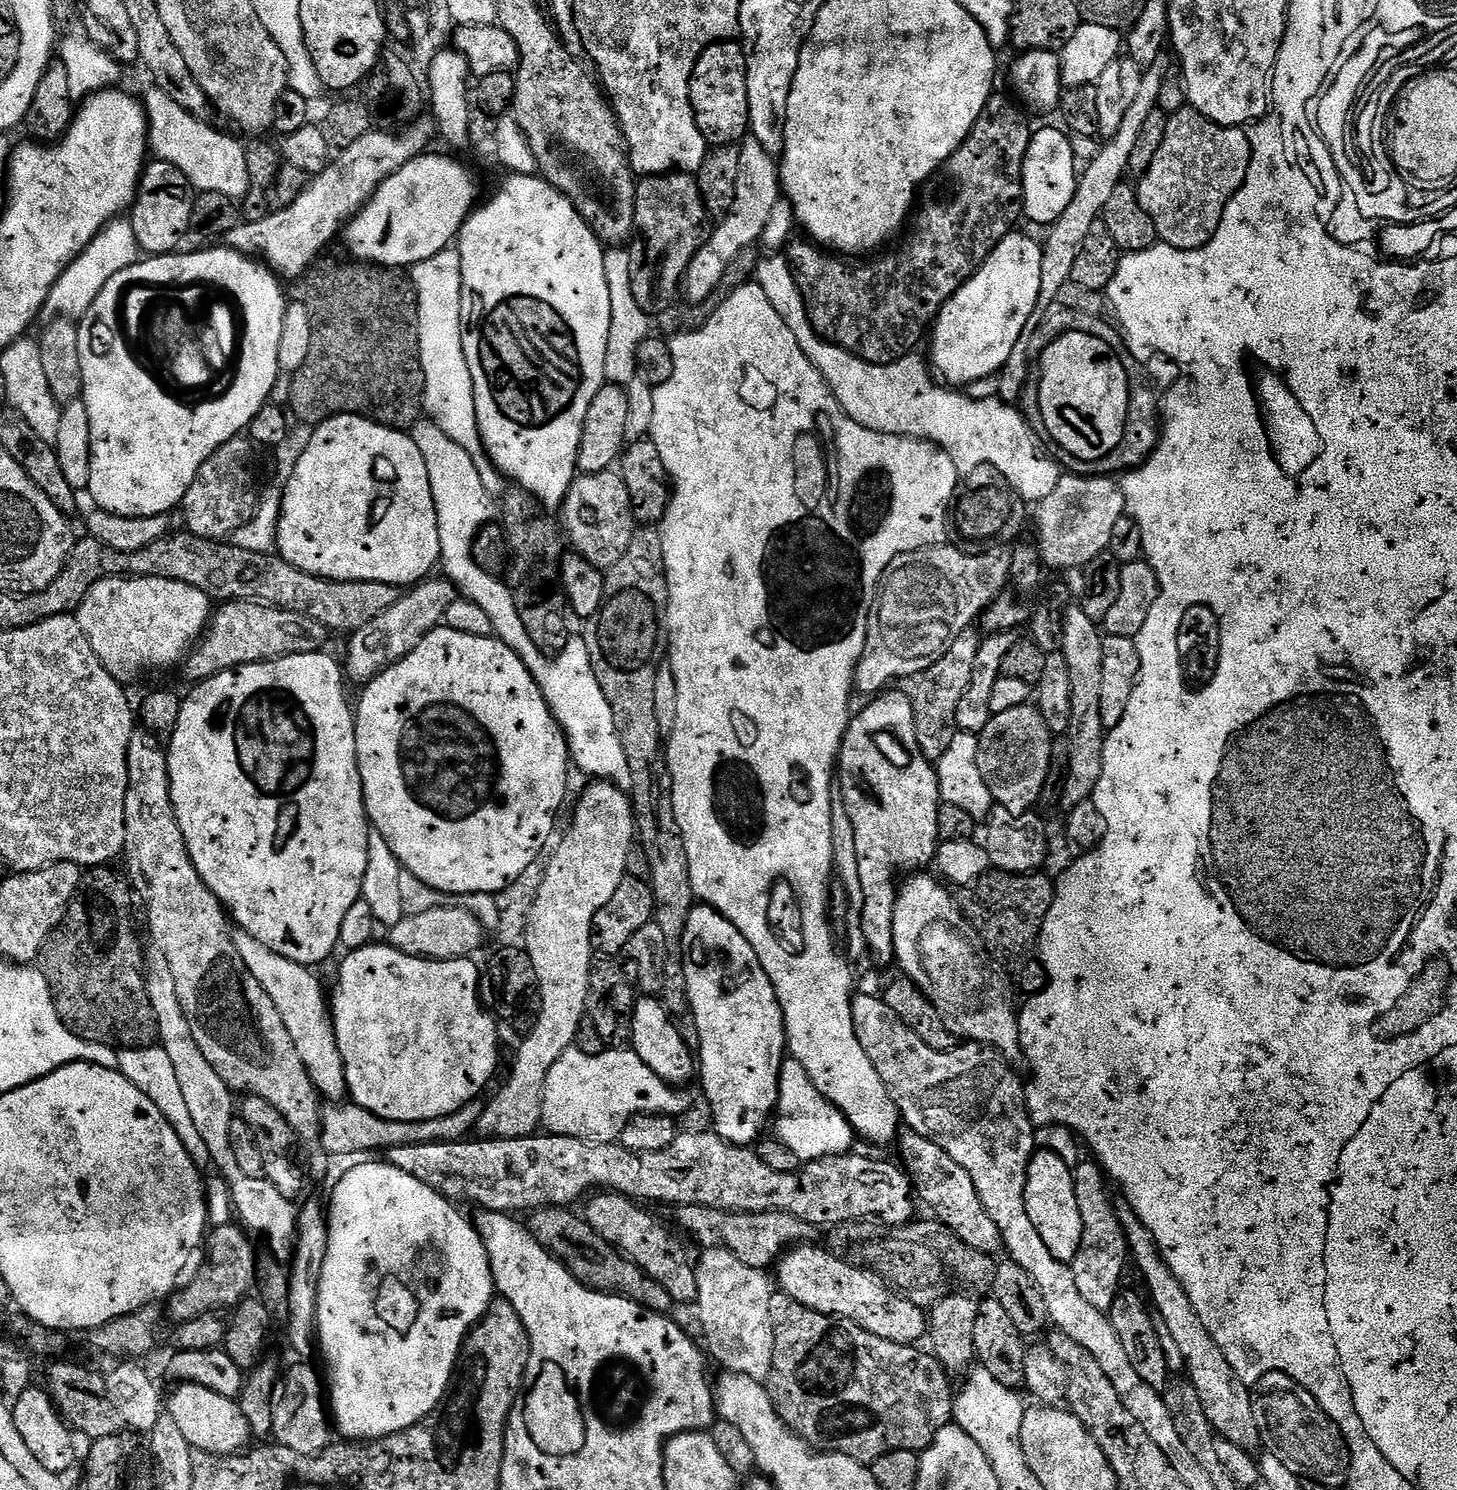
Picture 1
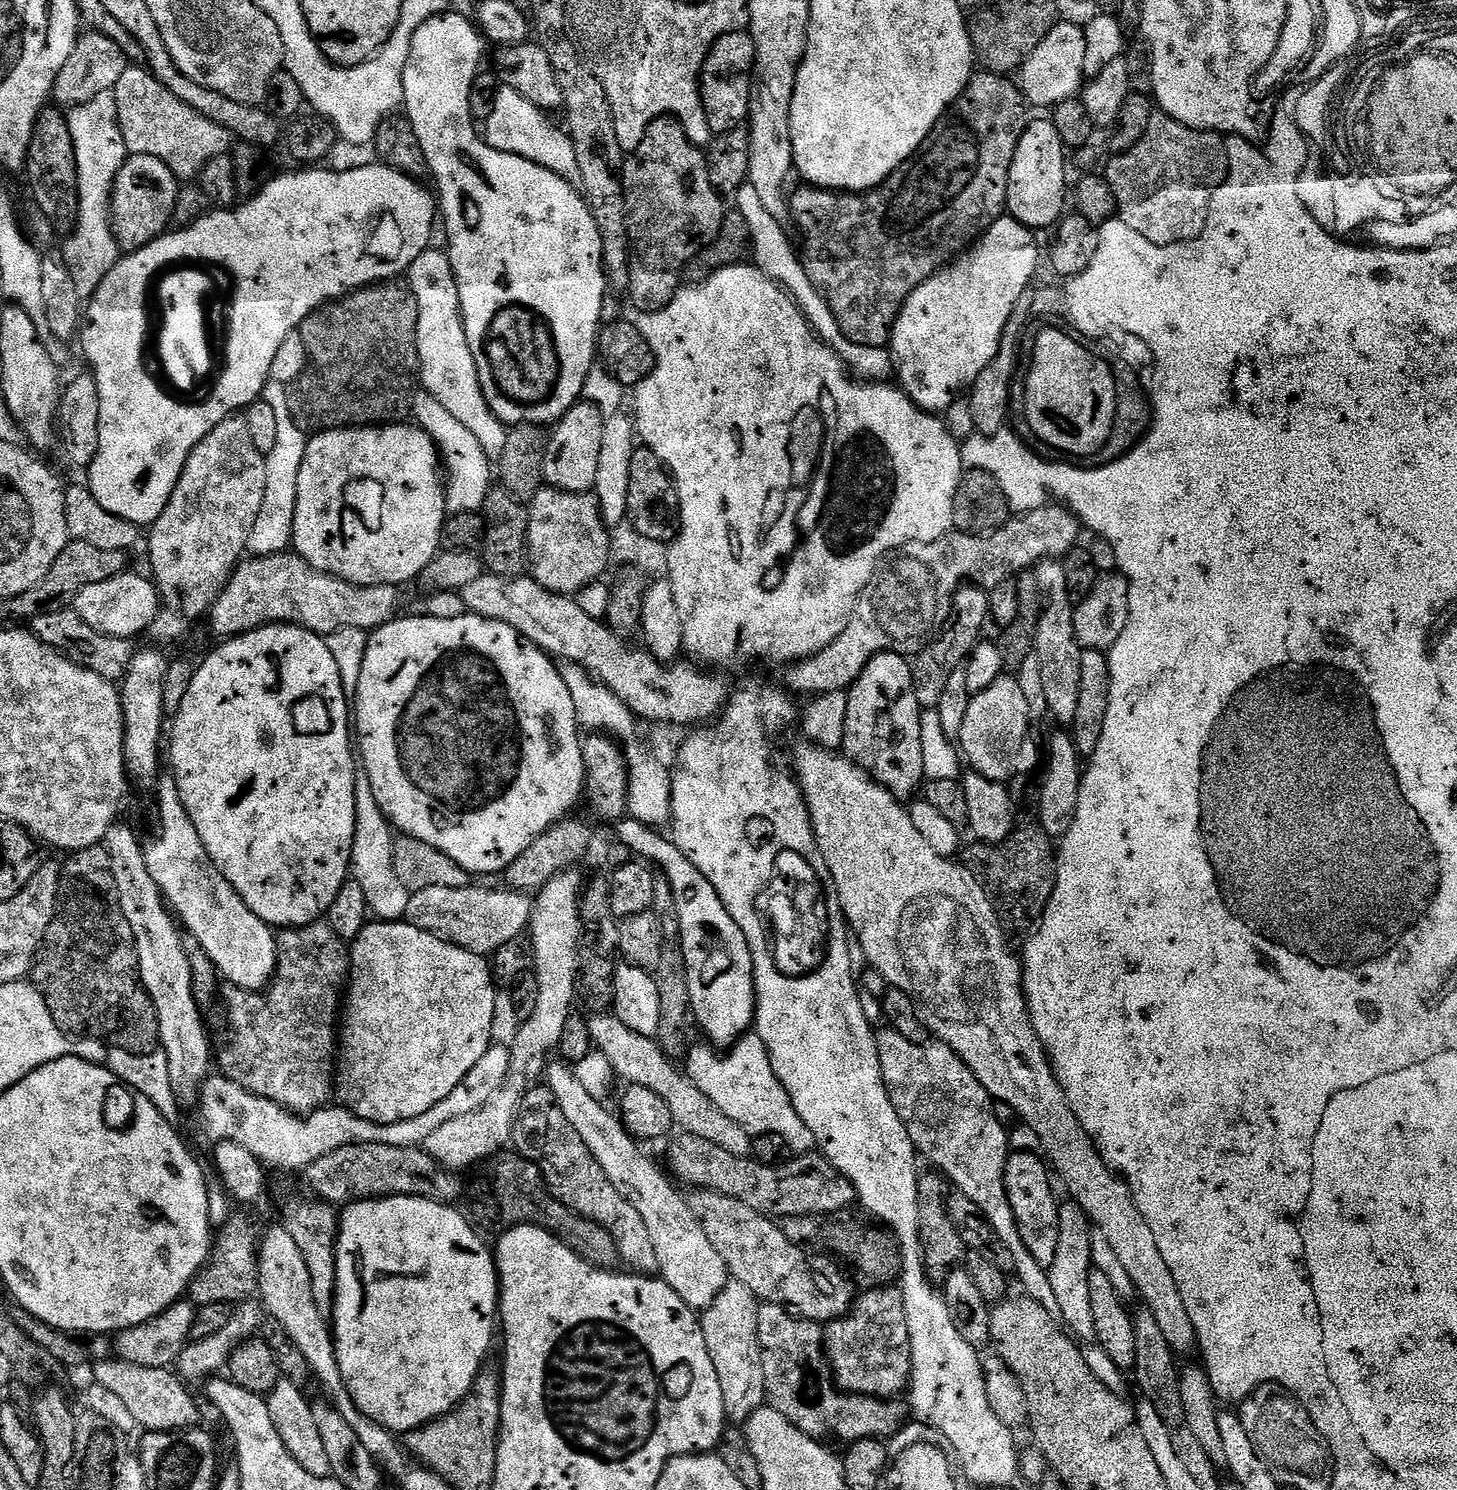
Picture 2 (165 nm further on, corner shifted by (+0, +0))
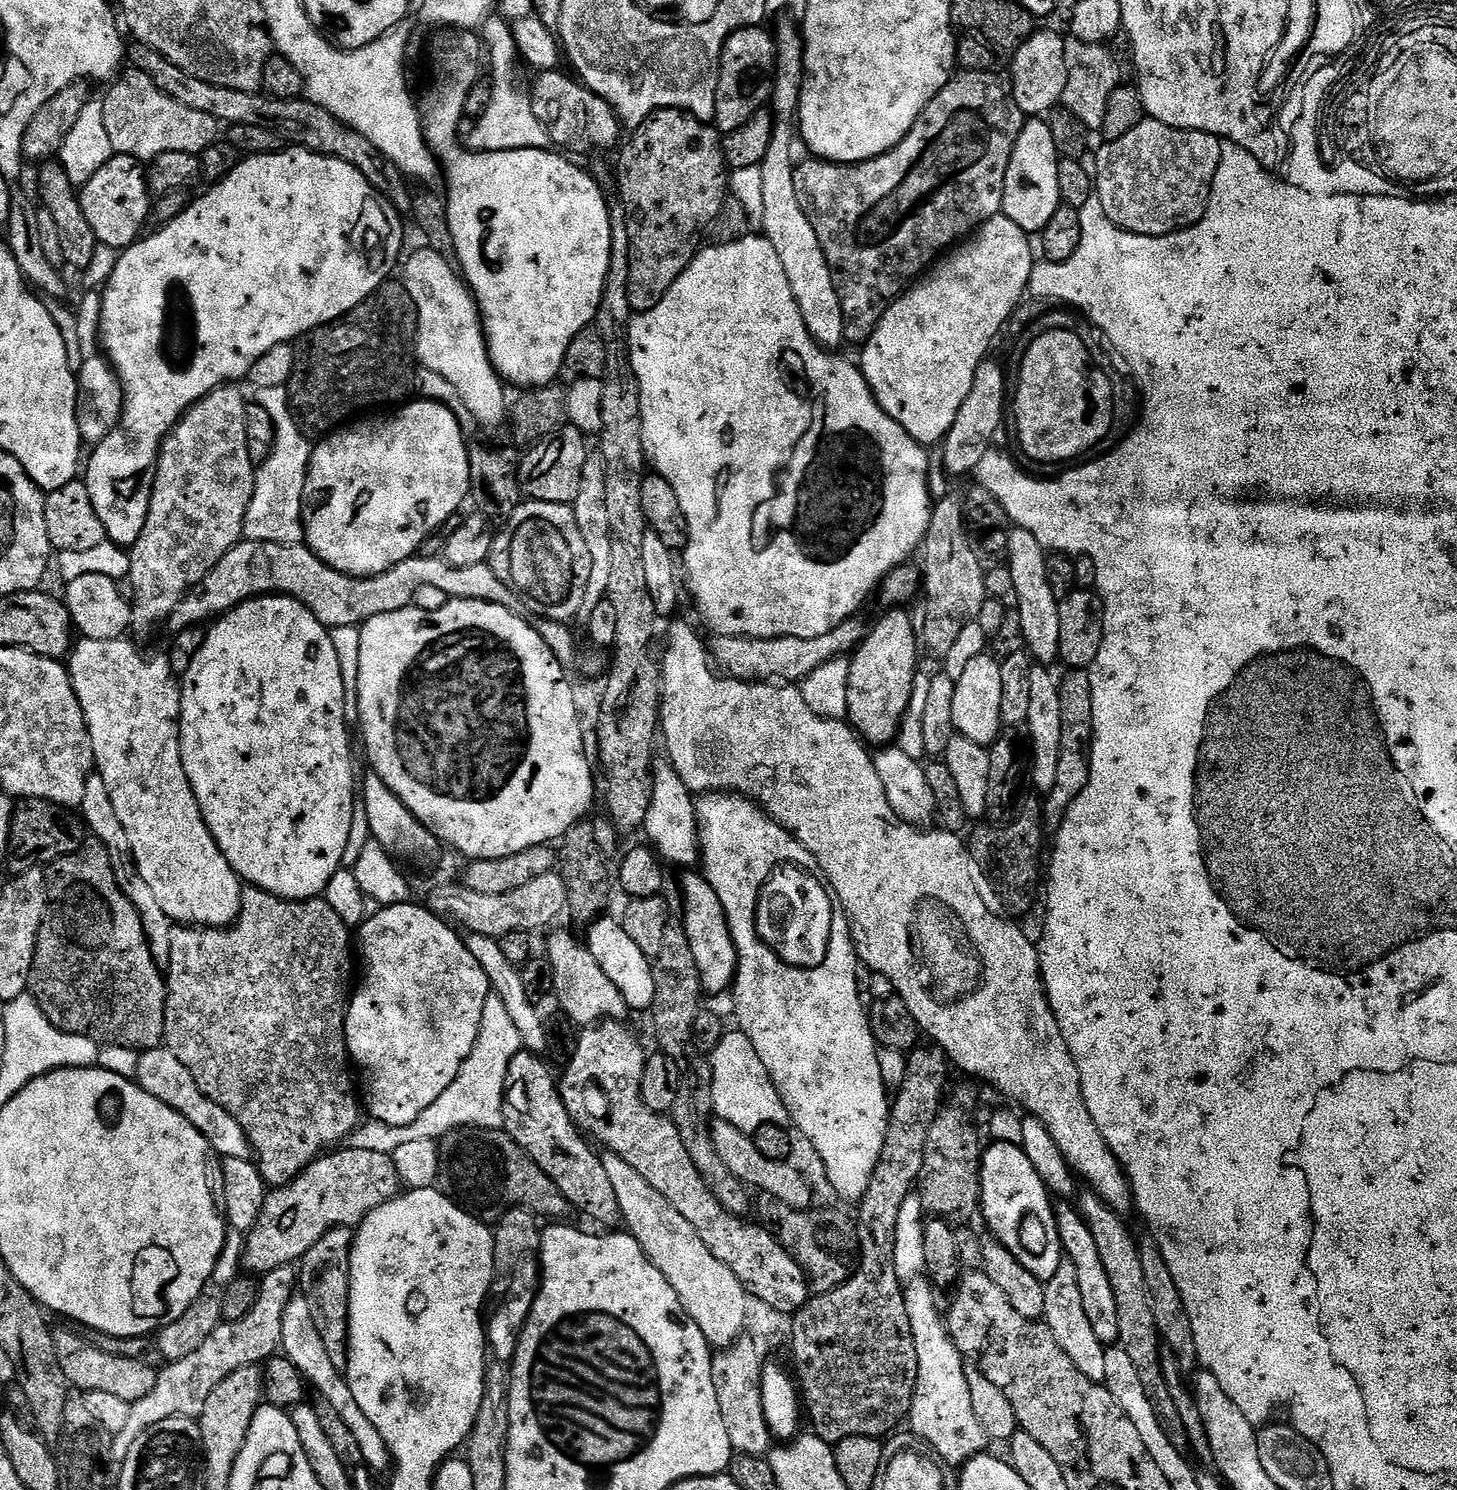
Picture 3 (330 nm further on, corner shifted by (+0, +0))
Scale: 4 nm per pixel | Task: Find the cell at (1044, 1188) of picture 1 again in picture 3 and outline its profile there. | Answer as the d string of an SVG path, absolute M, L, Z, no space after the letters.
M1002 1141L992 1142L989 1145L989 1148L987 1145L983 1149L980 1158L982 1220L984 1216L989 1230L992 1231L989 1233L998 1242L1002 1242L1002 1246L1006 1246L1006 1250L1010 1250L1010 1254L1014 1254L1014 1258L1018 1258L1018 1262L1022 1262L1022 1266L1026 1266L1026 1270L1030 1270L1030 1274L1034 1274L1034 1278L1047 1282L1050 1278L1054 1278L1054 1274L1058 1274L1058 1266L1062 1263L1062 1245L1056 1229L1053 1197L1042 1178L1038 1176L1038 1172L1027 1158L1021 1145Z

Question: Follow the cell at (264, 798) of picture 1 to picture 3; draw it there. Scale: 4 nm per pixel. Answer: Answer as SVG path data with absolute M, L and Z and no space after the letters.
M259 596L239 604L237 608L219 617L207 629L202 650L198 650L198 658L194 658L194 662L190 662L190 670L182 673L182 683L180 684L180 749L182 750L182 766L186 770L186 778L190 778L194 798L198 798L198 810L202 810L202 818L206 822L206 826L210 830L214 842L218 842L218 850L222 850L226 862L230 862L230 866L241 881L253 888L266 890L283 900L314 900L323 897L330 878L334 878L334 874L341 871L343 864L340 863L343 862L344 855L348 852L348 843L352 840L352 823L358 820L358 776L356 780L356 772L352 769L352 744L348 741L348 720L344 717L344 668L340 665L340 652L336 649L332 636L333 633L325 628L322 622L318 622L318 618L314 618L314 614L310 614L310 610L306 610L306 606L302 606L302 602L298 602L289 596Z

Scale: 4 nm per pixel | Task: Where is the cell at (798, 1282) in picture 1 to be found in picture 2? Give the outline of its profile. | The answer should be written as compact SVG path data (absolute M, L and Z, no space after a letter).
M696 1190L691 1195L687 1197L690 1210L700 1220L706 1238L710 1238L710 1244L714 1250L718 1250L722 1262L728 1267L729 1277L742 1282L742 1286L750 1289L757 1301L781 1304L787 1312L801 1320L831 1322L848 1313L854 1303L854 1291L852 1292L851 1282L844 1277L845 1269L835 1259L809 1254L805 1249L794 1246L794 1242L786 1238L783 1227L775 1219L758 1214L758 1210L750 1210L750 1206L738 1202L738 1198L726 1198L707 1190Z

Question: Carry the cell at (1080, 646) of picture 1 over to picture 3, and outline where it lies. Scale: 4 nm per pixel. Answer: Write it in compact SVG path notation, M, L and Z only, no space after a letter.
M1013 527L1008 533L1007 552L1006 567L1014 576L1015 589L1018 590L1015 611L1022 618L1022 634L1027 651L1037 665L1052 666L1052 663L1060 660L1060 601L1056 599L1054 590L1050 590L1046 549L1038 542L1038 538L1034 538L1034 534L1030 534L1030 530Z

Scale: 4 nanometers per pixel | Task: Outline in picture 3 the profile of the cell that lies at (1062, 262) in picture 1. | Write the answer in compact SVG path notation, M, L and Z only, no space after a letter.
M992 358L985 359L974 374L974 386L970 386L970 394L966 394L966 402L962 402L962 410L958 410L958 418L954 418L954 426L950 426L947 436L942 441L944 448L944 468L952 476L964 476L975 473L978 462L993 451L992 439L1004 420L1004 403L1010 400L1010 380L1004 377L1004 368L995 364Z

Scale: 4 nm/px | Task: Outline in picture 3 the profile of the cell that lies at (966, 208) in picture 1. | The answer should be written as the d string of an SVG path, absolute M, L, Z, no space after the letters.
M964 70L953 75L952 81L929 102L926 110L922 110L922 114L914 122L914 126L906 134L906 138L902 138L902 142L898 142L898 146L894 146L886 154L861 164L831 164L828 160L811 158L796 166L794 170L794 190L798 194L798 202L802 205L806 218L810 218L810 226L814 226L814 234L818 234L818 242L822 242L822 254L826 254L826 262L832 271L834 286L838 290L838 298L842 302L844 339L849 345L851 343L857 344L857 346L867 344L889 304L897 296L901 296L909 285L919 281L925 275L929 265L939 261L953 245L971 236L977 228L983 226L990 218L1001 215L1004 207L1006 170L1010 166L1010 154L1014 154L1018 134L1022 134L1024 129L1025 119L1026 114L1013 98L1012 85L1005 77L1003 80L1000 74L995 71L969 72Z

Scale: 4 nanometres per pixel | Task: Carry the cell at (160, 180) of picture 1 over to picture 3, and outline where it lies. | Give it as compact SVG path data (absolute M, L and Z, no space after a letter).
M112 155L110 162L106 162L106 166L90 178L90 182L83 184L78 195L82 214L86 214L90 230L94 230L97 241L103 247L123 250L141 239L148 215L152 213L154 196L148 186L145 165L137 156Z

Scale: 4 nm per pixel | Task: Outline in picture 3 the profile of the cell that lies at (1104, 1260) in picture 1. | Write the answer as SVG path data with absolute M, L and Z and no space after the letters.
M1067 1262L1058 1266L1058 1274L1047 1280L1044 1286L1046 1294L1046 1310L1042 1320L1048 1325L1048 1329L1058 1338L1058 1346L1066 1350L1070 1362L1086 1374L1086 1378L1093 1380L1095 1384L1103 1384L1106 1378L1106 1346L1098 1342L1098 1337L1090 1327L1090 1321L1086 1319L1086 1309L1082 1307L1082 1294L1078 1291L1078 1270Z

